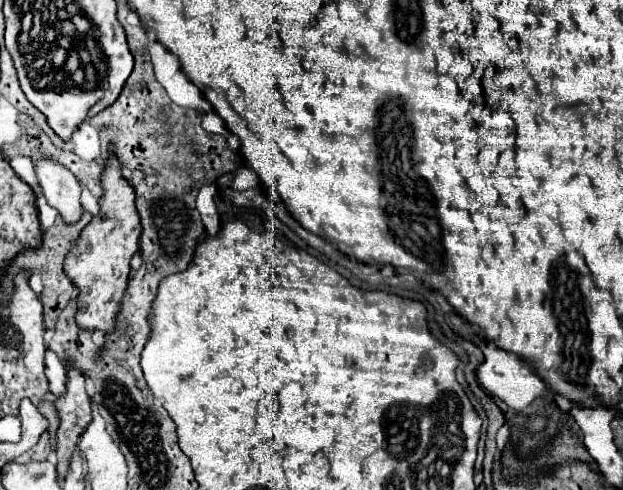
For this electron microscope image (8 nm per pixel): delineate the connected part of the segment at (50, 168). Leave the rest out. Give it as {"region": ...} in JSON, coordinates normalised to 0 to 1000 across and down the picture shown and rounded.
{"region":[[[75,318],[56,331],[56,355],[75,412],[91,424],[104,453],[124,453],[130,441],[130,380],[117,351]]]}

